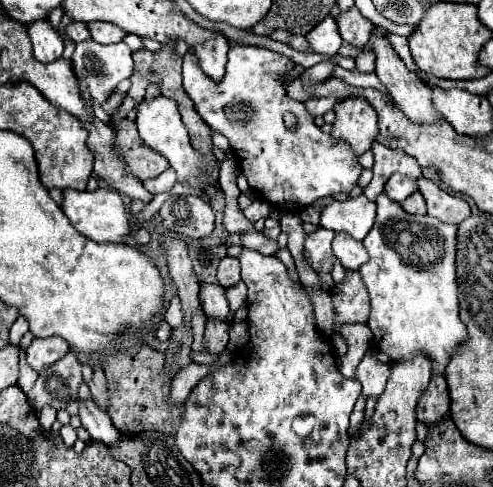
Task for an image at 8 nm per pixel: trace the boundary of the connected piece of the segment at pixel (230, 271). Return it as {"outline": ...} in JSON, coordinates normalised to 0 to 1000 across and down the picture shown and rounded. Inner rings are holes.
{"outline":[[[456,526],[448,538],[444,538],[444,550],[440,550],[440,575],[448,587],[477,587],[489,571],[485,571],[485,538],[481,530],[465,530]]]}

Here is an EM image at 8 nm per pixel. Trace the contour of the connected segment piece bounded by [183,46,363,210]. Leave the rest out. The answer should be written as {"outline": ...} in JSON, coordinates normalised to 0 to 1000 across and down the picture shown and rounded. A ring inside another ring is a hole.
{"outline":[[[473,94],[469,103],[497,103],[497,131],[460,131],[460,160],[452,160],[448,168],[432,168],[404,140],[404,123],[391,115],[391,107],[379,107],[371,115],[371,181],[391,205],[396,226],[416,246],[416,255],[465,287],[469,308],[477,312],[485,345],[497,357],[505,382],[570,431],[606,431],[655,402],[708,394],[724,378],[724,366],[736,345],[700,292],[684,292],[667,275],[655,275],[639,259],[635,238],[619,226],[619,218],[582,197],[574,156],[598,136],[594,123],[521,94]],[[578,230],[606,230],[606,263],[598,271],[586,271],[578,263]]]}

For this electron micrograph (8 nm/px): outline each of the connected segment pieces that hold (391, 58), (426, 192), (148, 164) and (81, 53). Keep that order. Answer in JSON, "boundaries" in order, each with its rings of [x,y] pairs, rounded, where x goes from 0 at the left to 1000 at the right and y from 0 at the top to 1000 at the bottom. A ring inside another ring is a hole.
{"boundaries":[[[[765,62],[753,70],[753,107],[761,111],[761,152],[765,152],[765,160],[785,181],[789,197],[797,201],[797,209],[809,218],[809,226],[817,234],[826,234],[838,251],[850,251],[850,255],[854,251],[858,255],[878,255],[878,251],[895,246],[895,234],[874,214],[874,185],[870,185],[870,177],[854,160],[846,160],[846,152],[834,148],[817,131],[809,111],[797,103],[793,86],[777,70],[769,70]]],[[[850,366],[846,378],[850,378],[850,394],[858,398],[858,407],[866,415],[870,444],[882,444],[886,452],[895,452],[903,460],[931,460],[955,444],[951,419],[939,407],[915,402],[911,394],[895,390],[882,374],[874,374],[866,366]]],[[[241,246],[241,259],[233,263],[233,304],[258,333],[262,353],[290,374],[343,345],[339,324],[286,292],[278,259],[266,246]]],[[[172,82],[172,86],[156,90],[156,99],[144,115],[144,127],[148,127],[152,152],[160,152],[160,160],[168,160],[176,168],[176,185],[193,214],[209,214],[233,189],[237,172],[270,152],[270,115],[254,86],[213,94],[213,90],[197,90],[193,82]],[[168,144],[176,144],[176,152],[168,152]]]]}

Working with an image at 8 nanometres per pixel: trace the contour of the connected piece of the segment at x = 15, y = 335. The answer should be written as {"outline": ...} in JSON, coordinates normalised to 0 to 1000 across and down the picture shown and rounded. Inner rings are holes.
{"outline":[[[39,649],[34,657],[30,657],[30,665],[22,669],[22,682],[18,682],[18,702],[26,706],[26,710],[34,710],[39,706],[39,698],[47,694],[47,686],[59,678],[59,661],[47,653],[47,649]]]}

